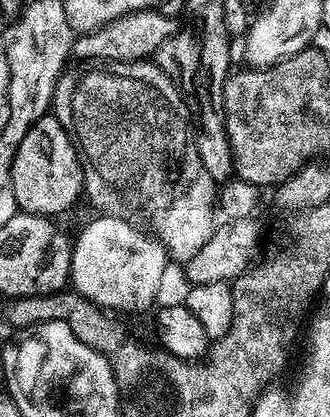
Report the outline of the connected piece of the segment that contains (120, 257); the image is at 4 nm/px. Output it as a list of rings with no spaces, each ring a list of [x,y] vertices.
[[[98,215],[95,218],[72,241],[69,284],[73,292],[87,297],[103,311],[138,313],[148,308],[157,299],[166,277],[166,249],[149,232],[119,217]]]

